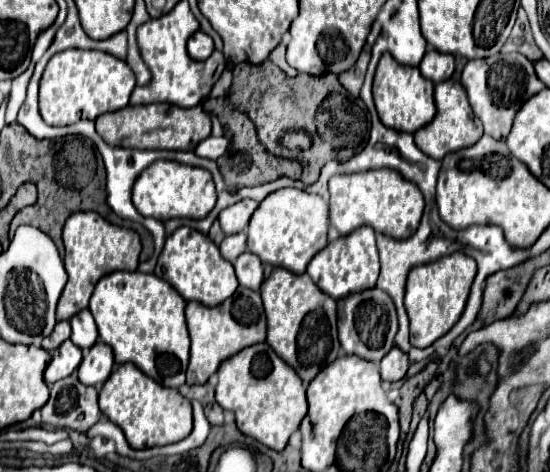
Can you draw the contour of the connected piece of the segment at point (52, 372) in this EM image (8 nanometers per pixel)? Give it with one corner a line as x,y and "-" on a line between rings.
65,340
55,352
45,370
45,382
53,384
65,376
69,376
81,364
81,350
71,342

